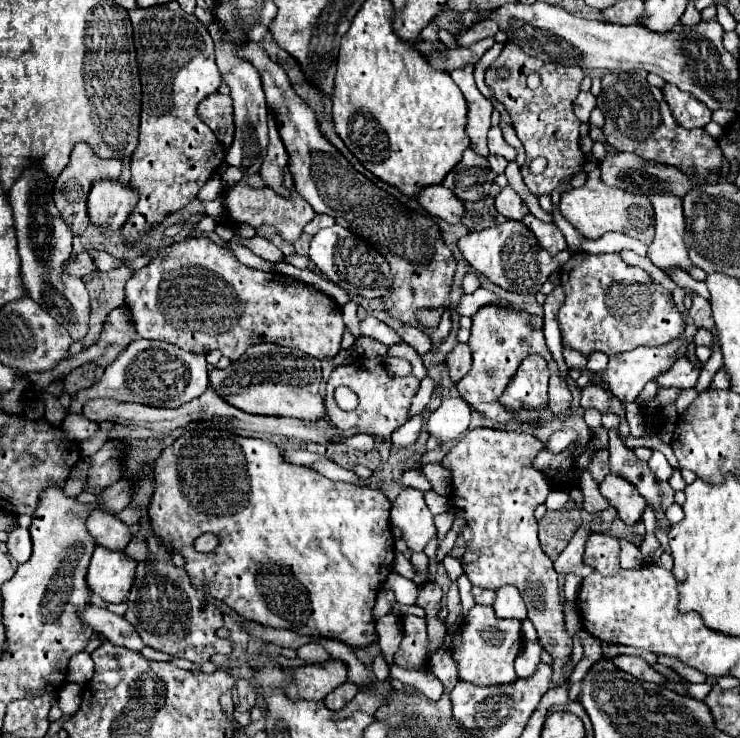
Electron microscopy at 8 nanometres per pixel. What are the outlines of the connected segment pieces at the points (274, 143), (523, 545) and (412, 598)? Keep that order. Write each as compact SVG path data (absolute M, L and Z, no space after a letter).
M269 114L269 152L267 152L267 158L263 160L263 166L261 166L261 178L263 182L275 190L279 196L287 196L289 190L283 186L283 170L287 166L287 150L279 138L279 132L277 132L277 124L275 124L275 118L273 114Z
M475 428L471 432L467 432L467 436L463 440L459 440L457 446L445 456L443 466L447 466L453 476L451 506L465 520L465 530L461 530L461 534L457 536L455 546L451 548L449 556L453 556L461 562L461 566L473 586L497 590L505 584L513 584L519 588L521 598L525 600L527 610L529 610L529 620L533 622L533 626L537 630L537 640L553 658L551 688L559 688L571 678L575 664L571 664L573 638L567 634L565 620L563 620L563 604L561 604L559 586L557 586L557 572L555 572L549 556L541 550L541 544L537 538L537 520L533 516L535 508L539 504L543 504L547 494L551 492L551 484L547 482L547 476L543 476L543 472L533 468L533 458L539 454L541 448L543 448L543 444L531 434Z
M393 572L393 574L389 574L389 578L387 578L385 584L395 592L395 598L397 598L399 604L415 604L417 602L419 586L413 580L407 580L407 578L397 576Z

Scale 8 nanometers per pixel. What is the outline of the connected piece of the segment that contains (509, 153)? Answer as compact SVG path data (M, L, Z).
M493 126L489 130L489 152L491 154L501 154L509 162L517 160L517 150L503 140L503 134L501 134L501 128L499 126Z

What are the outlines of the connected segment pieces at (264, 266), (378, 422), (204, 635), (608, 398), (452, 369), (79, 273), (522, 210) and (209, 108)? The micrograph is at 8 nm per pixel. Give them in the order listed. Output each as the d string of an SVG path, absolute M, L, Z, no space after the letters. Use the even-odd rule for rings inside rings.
M231 240L229 244L231 244L231 248L233 248L235 256L239 258L239 262L243 262L245 266L251 266L251 268L255 268L255 270L263 270L263 272L273 272L273 270L275 270L275 264L271 264L271 262L267 262L267 260L259 258L257 254L253 254L249 248L241 246L239 242Z
M357 358L357 360L353 360L353 364L333 370L333 374L327 382L325 408L327 408L327 416L331 418L331 422L343 432L349 430L349 428L359 428L359 432L389 438L393 430L397 430L399 426L403 426L407 422L409 406L411 406L411 400L417 394L417 390L419 390L419 380L413 374L405 376L405 378L389 376L387 370L377 360ZM337 386L347 386L357 394L359 404L357 404L355 410L351 410L351 412L339 410L339 406L335 404L335 398L333 398Z
M159 536L147 538L149 550L155 556L155 562L139 564L135 584L129 592L127 614L125 618L135 626L143 642L155 650L167 652L175 658L191 660L193 664L203 664L211 660L213 654L231 654L233 642L219 638L215 632L223 626L221 610L205 596L201 588L195 588L189 582L189 576L183 568L173 566L171 554L163 548Z
M587 384L583 388L583 392L581 392L581 408L583 410L595 408L601 414L605 414L605 412L611 412L611 414L617 414L617 416L623 414L621 402L611 392L607 392L607 390L603 390L601 386L595 386L595 384Z
M457 344L449 356L447 356L447 366L449 366L449 376L457 384L469 370L471 370L471 352L467 344Z
M81 252L77 256L71 256L67 260L67 264L63 264L63 272L67 272L69 276L75 276L75 278L85 278L89 274L97 274L97 268L95 268L91 256L87 252Z
M511 186L499 192L499 196L495 198L495 208L499 214L503 214L509 220L521 220L523 216L529 214L529 208L525 206L525 202L519 198L519 194Z
M211 94L207 96L199 108L197 108L199 118L215 132L215 136L223 142L223 144L233 144L233 132L235 132L235 124L233 124L233 106L231 106L231 96L225 94Z

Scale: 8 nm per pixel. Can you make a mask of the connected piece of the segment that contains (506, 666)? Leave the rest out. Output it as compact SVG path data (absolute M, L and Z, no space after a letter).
M475 604L469 610L469 616L463 624L463 644L453 650L453 658L459 666L459 678L475 686L493 686L509 684L517 680L513 670L513 660L521 650L521 622L519 620L501 620L495 616L493 606Z

